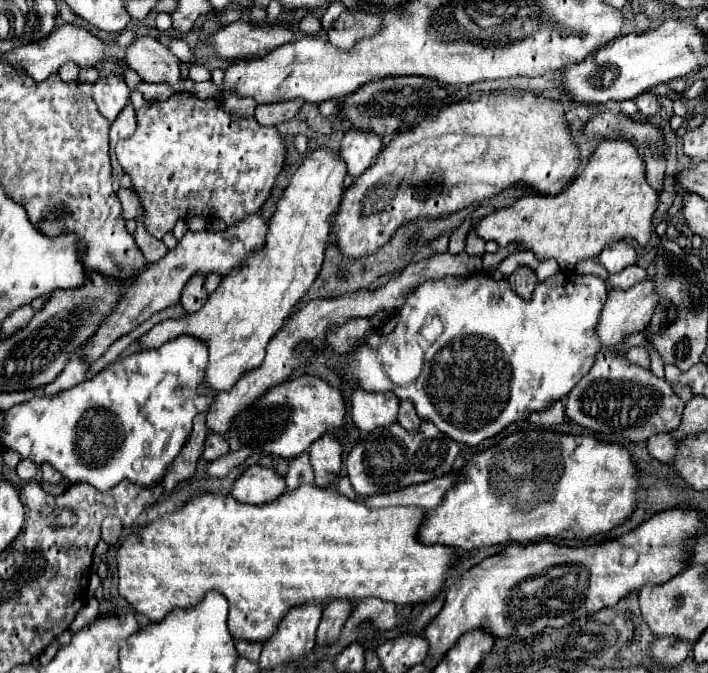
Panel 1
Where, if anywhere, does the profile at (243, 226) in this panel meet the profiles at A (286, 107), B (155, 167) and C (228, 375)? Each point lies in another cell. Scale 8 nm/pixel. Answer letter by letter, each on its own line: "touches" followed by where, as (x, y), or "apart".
A: apart
B: touches (243, 217)
C: touches (265, 239)

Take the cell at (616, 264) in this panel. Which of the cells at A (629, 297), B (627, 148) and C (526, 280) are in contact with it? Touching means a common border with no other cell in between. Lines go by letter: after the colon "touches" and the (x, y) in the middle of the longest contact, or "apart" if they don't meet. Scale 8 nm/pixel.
A: apart
B: touches (611, 243)
C: apart

